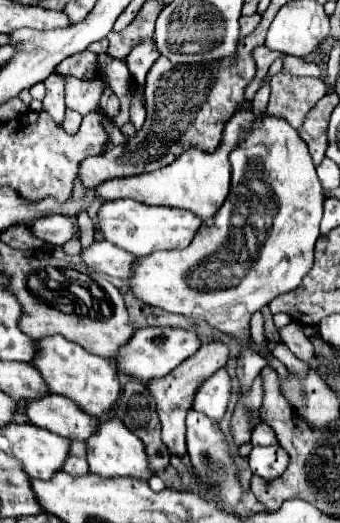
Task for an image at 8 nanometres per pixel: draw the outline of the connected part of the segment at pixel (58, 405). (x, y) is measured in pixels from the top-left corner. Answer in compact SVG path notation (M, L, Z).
M44 394L26 400L26 416L38 428L46 428L70 440L86 440L96 430L96 418L60 394Z

